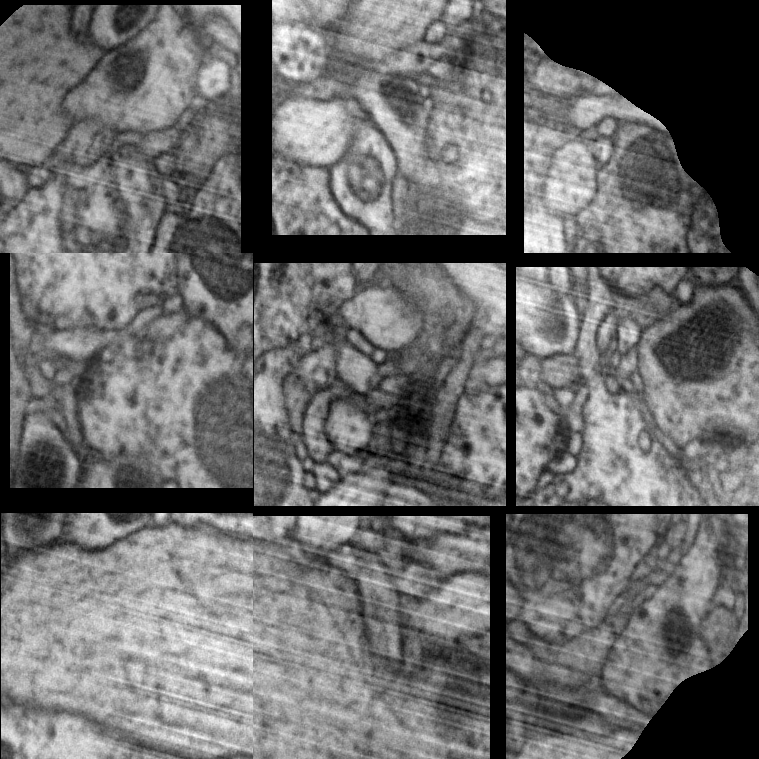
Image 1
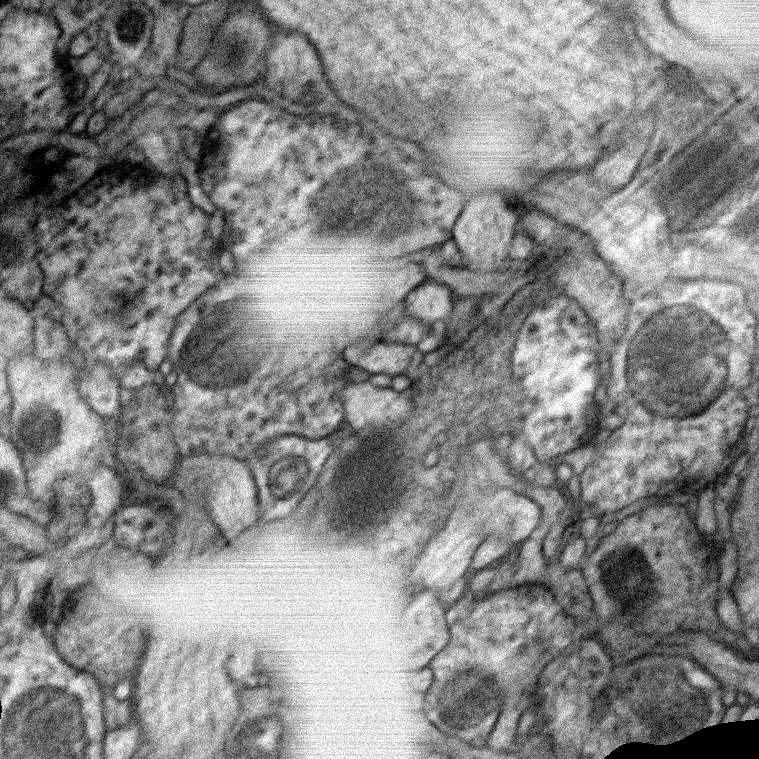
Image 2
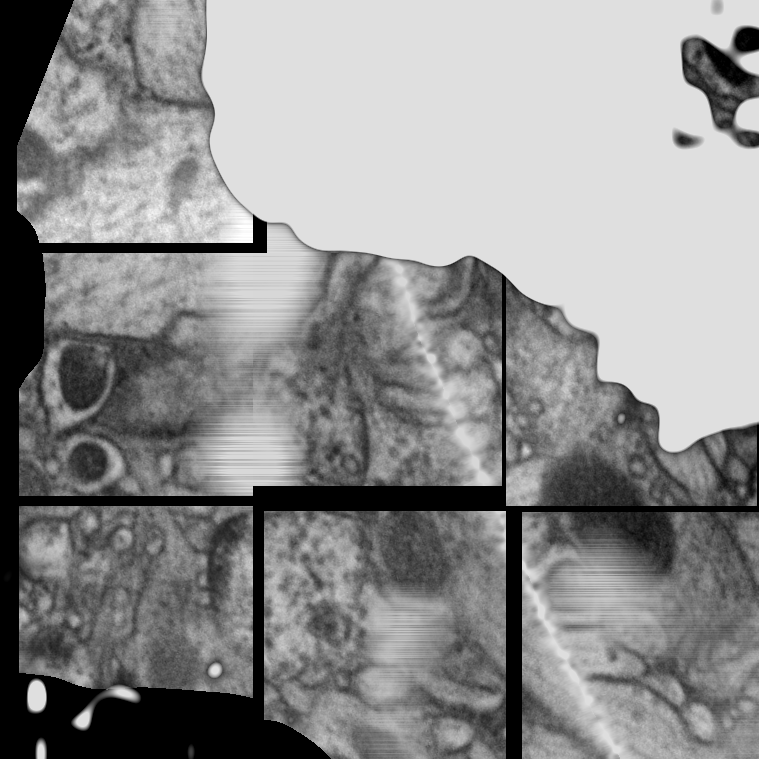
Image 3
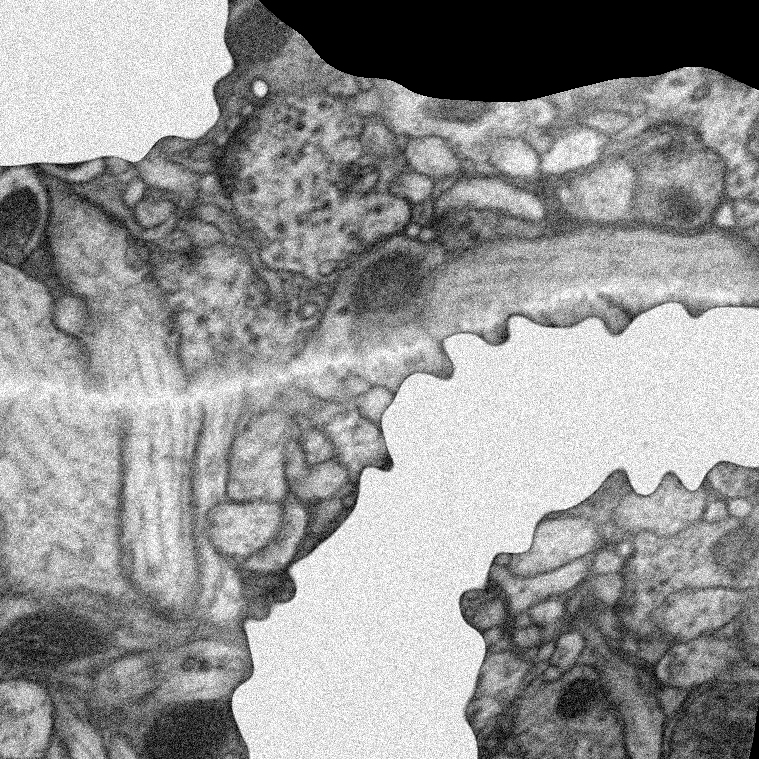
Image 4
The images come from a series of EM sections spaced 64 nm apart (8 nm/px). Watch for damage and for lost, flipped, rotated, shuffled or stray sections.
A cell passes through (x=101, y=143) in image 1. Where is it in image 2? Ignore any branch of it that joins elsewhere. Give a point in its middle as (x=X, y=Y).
(x=50, y=342)

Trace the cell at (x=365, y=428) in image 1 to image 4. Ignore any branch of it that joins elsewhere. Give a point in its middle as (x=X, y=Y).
(x=323, y=479)

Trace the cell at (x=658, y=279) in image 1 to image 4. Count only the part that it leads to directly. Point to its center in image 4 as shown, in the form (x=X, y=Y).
(x=660, y=566)

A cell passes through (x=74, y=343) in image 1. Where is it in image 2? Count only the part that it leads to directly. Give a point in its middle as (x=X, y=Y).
(x=152, y=142)

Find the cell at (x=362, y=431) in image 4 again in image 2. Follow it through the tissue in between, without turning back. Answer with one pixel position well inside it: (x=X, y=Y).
(x=394, y=327)

